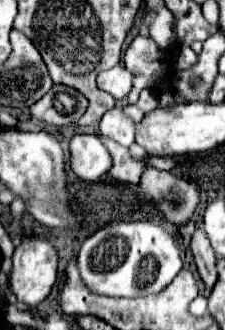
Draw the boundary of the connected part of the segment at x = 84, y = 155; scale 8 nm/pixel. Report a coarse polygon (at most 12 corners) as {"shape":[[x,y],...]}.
{"shape":[[75,135],[71,171],[97,181],[111,169],[111,155],[97,135]]}

